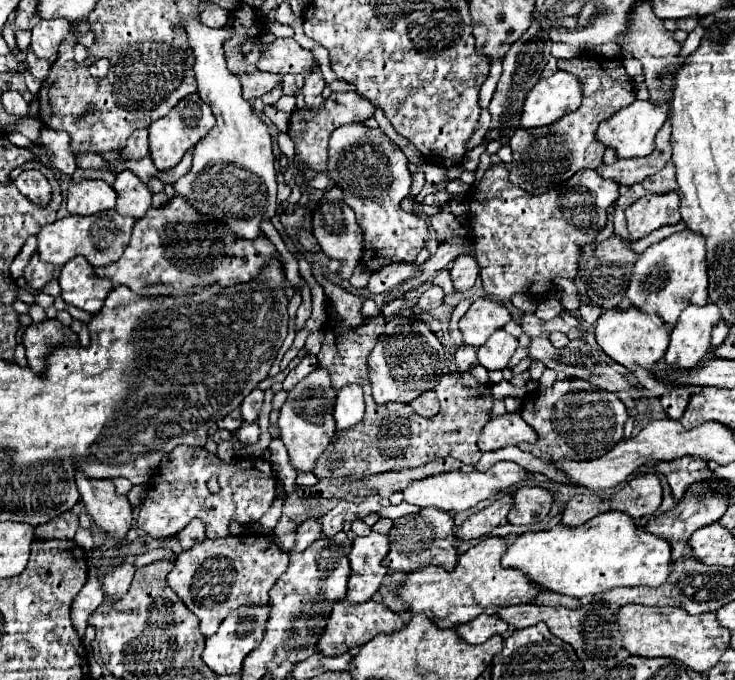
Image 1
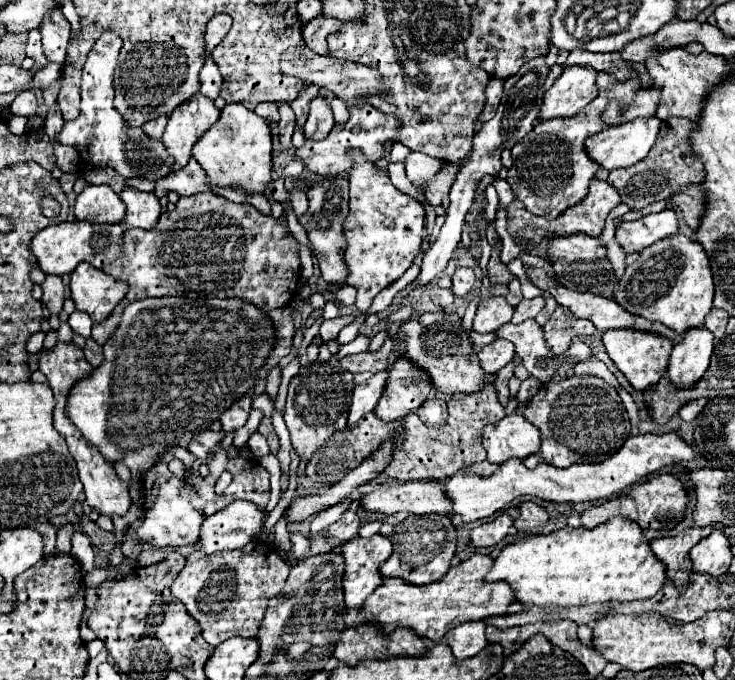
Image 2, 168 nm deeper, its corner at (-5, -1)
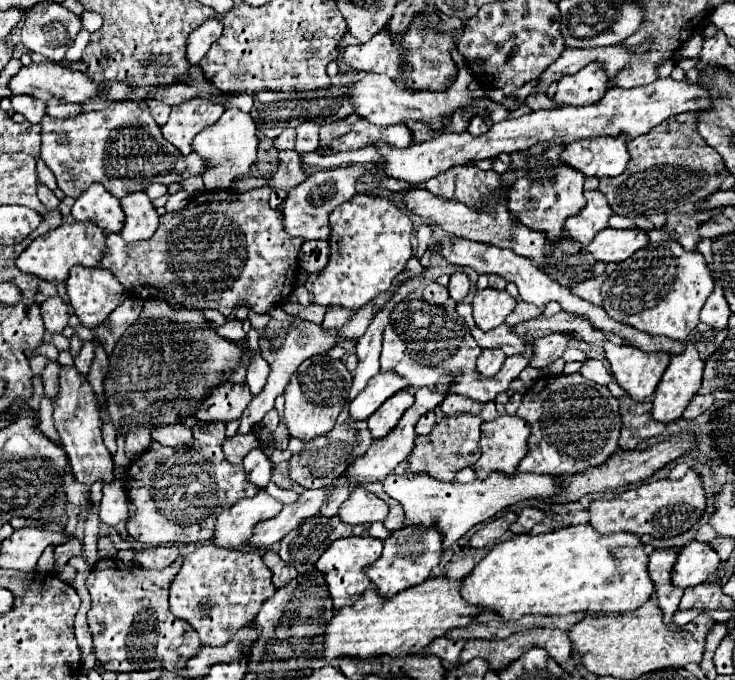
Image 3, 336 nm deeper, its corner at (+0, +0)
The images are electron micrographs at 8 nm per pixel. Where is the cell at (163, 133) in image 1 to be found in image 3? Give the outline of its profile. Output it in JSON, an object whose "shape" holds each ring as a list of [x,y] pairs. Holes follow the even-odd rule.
{"shape":[[[193,98],[189,102],[183,102],[175,108],[171,108],[169,122],[161,126],[161,134],[165,140],[169,140],[173,146],[181,150],[183,156],[189,156],[193,138],[207,126],[215,124],[219,116],[225,112],[221,104],[207,102],[201,98]]]}

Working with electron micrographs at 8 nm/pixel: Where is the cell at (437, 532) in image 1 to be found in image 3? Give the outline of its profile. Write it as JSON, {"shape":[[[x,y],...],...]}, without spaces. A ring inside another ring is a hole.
{"shape":[[[421,528],[397,530],[397,532],[391,532],[391,536],[385,540],[381,558],[375,560],[373,564],[369,564],[365,568],[365,574],[375,584],[379,596],[387,600],[387,598],[399,594],[401,590],[407,590],[411,586],[417,586],[417,584],[425,582],[427,578],[431,578],[433,568],[441,560],[441,554],[443,554],[443,548],[441,548],[439,530],[435,530],[435,528],[431,528],[431,530],[425,530],[425,528],[423,530]]]}

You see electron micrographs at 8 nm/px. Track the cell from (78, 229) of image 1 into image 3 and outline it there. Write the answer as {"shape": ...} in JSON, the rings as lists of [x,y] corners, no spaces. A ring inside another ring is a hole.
{"shape":[[[73,222],[61,224],[59,228],[47,232],[45,236],[35,238],[27,250],[17,258],[17,268],[25,274],[33,274],[47,282],[65,282],[69,278],[69,270],[73,266],[93,268],[99,264],[105,252],[105,236],[103,230],[91,222]]]}

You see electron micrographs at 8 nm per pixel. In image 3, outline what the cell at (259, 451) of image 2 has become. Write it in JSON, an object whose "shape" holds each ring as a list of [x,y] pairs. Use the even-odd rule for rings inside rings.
{"shape":[[[261,448],[257,450],[251,450],[247,454],[247,458],[243,460],[243,468],[245,468],[245,474],[249,478],[251,484],[255,484],[257,488],[265,488],[271,480],[271,460],[265,456],[265,452]]]}

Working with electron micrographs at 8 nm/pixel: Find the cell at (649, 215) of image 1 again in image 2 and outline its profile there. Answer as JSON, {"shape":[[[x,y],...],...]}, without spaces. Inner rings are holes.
{"shape":[[[664,209],[660,213],[644,215],[636,221],[620,221],[620,225],[616,225],[616,241],[626,249],[626,253],[634,253],[650,247],[658,239],[674,235],[676,231],[676,211]]]}

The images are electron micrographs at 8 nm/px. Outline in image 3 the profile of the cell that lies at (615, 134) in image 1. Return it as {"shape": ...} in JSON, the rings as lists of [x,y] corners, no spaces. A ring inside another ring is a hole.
{"shape":[[[589,138],[589,140],[575,140],[565,146],[559,160],[567,166],[573,166],[587,178],[597,176],[619,176],[623,174],[629,162],[627,138]]]}

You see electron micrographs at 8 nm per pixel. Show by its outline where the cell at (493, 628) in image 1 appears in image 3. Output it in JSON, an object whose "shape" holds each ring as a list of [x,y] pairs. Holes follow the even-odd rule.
{"shape":[[[437,638],[437,640],[433,640],[425,650],[423,650],[423,654],[427,654],[427,656],[437,656],[437,658],[441,658],[441,660],[445,660],[445,662],[457,662],[459,660],[459,652],[463,650],[463,646],[465,646],[465,642],[463,640],[449,640],[449,638]]]}

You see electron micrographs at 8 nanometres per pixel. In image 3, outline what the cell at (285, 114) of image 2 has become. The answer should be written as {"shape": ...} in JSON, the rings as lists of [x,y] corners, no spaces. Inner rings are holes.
{"shape":[[[289,150],[279,152],[279,160],[281,162],[279,162],[279,170],[277,170],[275,178],[271,178],[267,182],[269,188],[291,190],[293,186],[301,184],[307,178],[307,174],[303,170],[303,162],[301,162],[301,158],[299,158],[297,152],[289,152]]]}

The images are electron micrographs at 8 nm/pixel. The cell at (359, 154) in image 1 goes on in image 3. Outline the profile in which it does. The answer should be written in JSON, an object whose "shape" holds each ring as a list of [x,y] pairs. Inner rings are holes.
{"shape":[[[357,194],[337,206],[329,216],[329,262],[313,282],[313,302],[357,310],[385,292],[413,254],[411,218],[387,198]]]}

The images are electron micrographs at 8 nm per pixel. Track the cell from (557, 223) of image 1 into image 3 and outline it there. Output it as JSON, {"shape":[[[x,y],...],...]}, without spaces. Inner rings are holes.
{"shape":[[[599,190],[585,192],[587,206],[573,218],[565,222],[565,228],[571,238],[575,238],[581,244],[589,244],[597,232],[605,230],[609,226],[611,218],[611,208],[607,206],[607,198],[599,194]]]}

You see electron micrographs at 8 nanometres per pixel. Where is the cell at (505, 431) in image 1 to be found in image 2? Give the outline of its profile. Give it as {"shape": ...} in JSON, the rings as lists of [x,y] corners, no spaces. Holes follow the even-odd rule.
{"shape":[[[506,415],[494,425],[484,427],[482,447],[490,463],[504,463],[510,457],[524,459],[540,449],[540,431],[522,415]]]}

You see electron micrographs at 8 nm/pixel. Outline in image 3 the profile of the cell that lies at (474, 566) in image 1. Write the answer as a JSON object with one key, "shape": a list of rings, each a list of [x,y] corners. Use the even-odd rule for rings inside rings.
{"shape":[[[429,578],[411,590],[399,592],[395,598],[383,600],[375,588],[365,590],[357,602],[343,606],[327,624],[323,654],[325,660],[335,658],[379,658],[421,654],[431,640],[441,638],[451,628],[463,628],[475,620],[479,606],[467,604],[459,594],[461,580]]]}

